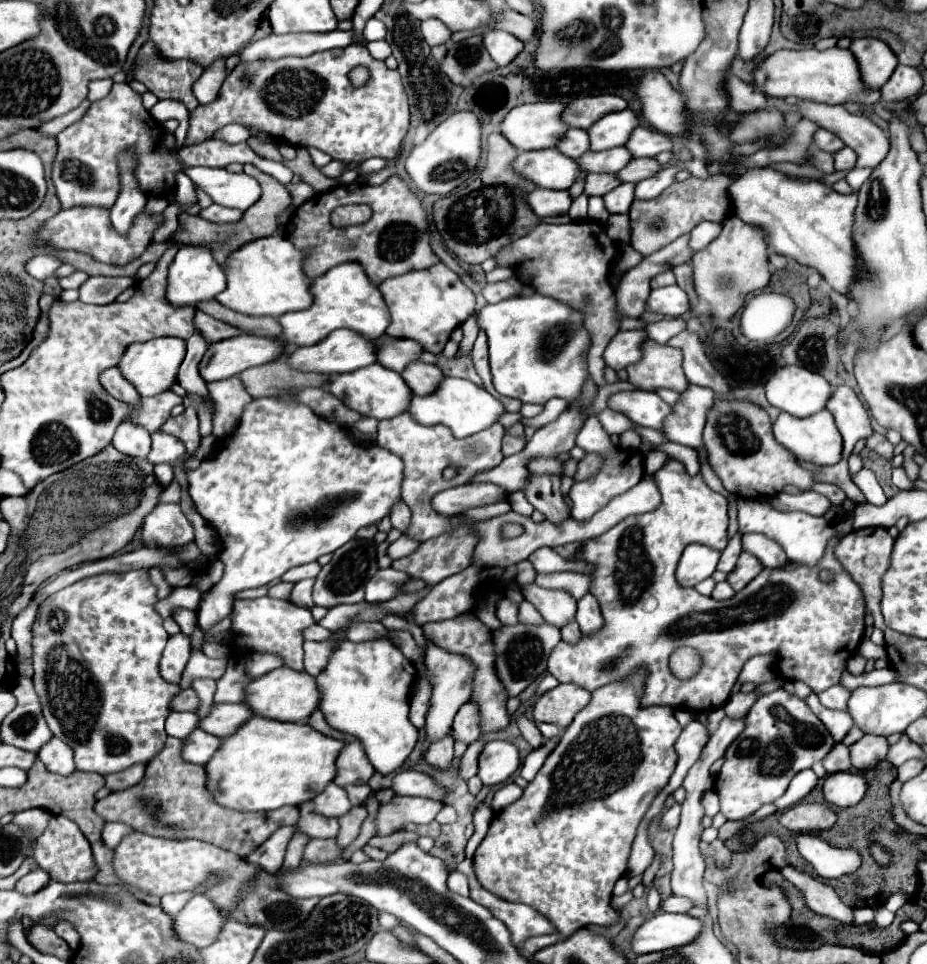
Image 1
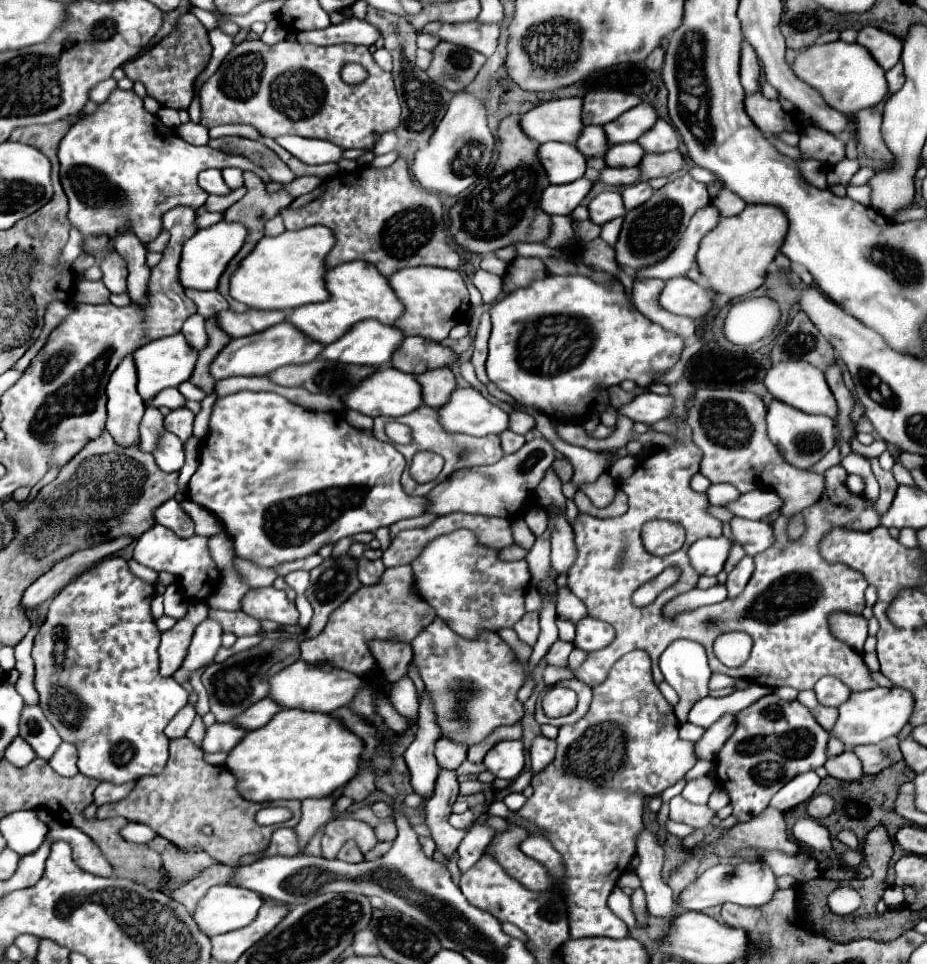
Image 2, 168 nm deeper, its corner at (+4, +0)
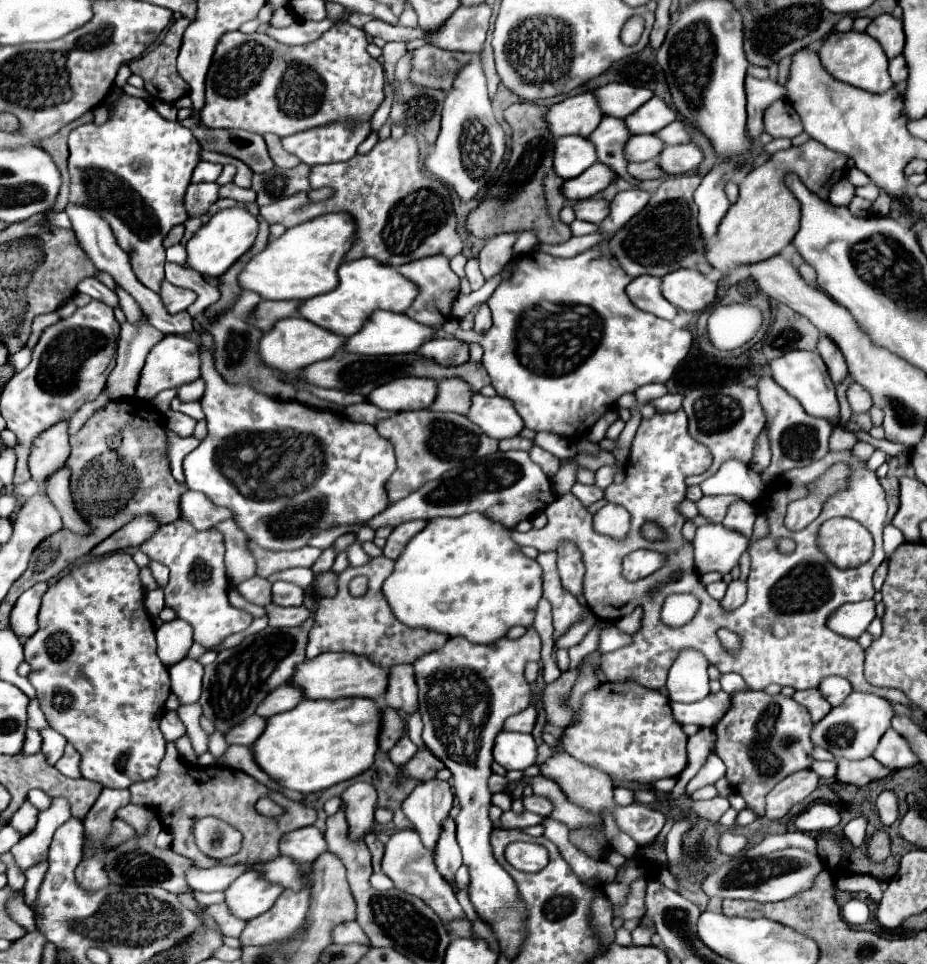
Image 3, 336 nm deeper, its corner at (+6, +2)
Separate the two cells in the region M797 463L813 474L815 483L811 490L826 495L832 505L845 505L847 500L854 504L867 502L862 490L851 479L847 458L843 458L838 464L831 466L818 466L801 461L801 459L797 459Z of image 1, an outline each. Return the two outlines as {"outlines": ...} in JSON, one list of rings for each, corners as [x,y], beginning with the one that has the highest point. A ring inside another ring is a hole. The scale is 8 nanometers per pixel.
{"outlines":[[[[843,458],[838,464],[831,466],[818,466],[801,461],[801,459],[797,459],[797,463],[803,469],[811,471],[815,482],[830,483],[840,487],[846,493],[847,500],[854,502],[854,504],[865,504],[867,502],[862,490],[851,479],[847,458]]],[[[815,482],[813,487],[811,488],[812,491],[816,491],[821,495],[826,495],[828,499],[830,499],[830,503],[832,505],[845,505],[847,501],[846,493],[837,487],[837,485],[832,485],[830,483],[820,483]]]]}

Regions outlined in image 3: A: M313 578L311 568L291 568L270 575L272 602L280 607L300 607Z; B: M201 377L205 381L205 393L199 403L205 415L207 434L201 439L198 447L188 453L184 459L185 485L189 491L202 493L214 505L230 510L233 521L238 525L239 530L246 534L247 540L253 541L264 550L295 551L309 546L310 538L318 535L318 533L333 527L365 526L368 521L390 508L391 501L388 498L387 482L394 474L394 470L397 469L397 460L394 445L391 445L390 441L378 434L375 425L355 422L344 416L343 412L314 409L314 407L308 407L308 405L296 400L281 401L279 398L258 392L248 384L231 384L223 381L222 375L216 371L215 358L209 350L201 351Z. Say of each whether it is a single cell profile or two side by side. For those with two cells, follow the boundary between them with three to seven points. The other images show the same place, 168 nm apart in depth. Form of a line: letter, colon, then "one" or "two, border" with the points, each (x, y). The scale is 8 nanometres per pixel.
A: two, border (273, 583), (276, 580), (284, 580), (305, 589)
B: one

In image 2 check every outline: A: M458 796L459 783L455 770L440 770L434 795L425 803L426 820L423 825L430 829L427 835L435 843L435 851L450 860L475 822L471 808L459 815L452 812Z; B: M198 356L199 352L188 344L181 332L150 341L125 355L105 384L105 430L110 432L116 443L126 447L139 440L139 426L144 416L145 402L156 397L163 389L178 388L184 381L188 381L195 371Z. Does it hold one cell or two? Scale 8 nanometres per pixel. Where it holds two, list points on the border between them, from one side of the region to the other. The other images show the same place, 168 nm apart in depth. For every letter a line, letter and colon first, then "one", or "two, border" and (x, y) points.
A: two, border (452, 812), (449, 815), (448, 821), (455, 828), (465, 832)
B: two, border (134, 351), (133, 359), (137, 375), (136, 390), (144, 402)

